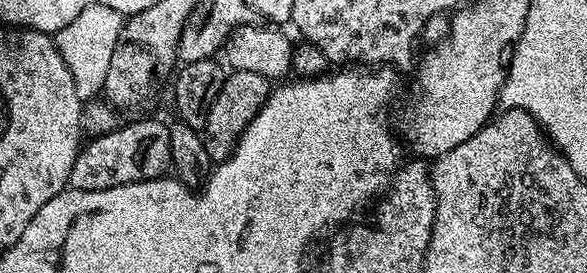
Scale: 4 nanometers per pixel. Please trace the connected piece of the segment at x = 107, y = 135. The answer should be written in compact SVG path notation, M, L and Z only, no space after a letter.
M140 118L137 122L128 122L125 126L99 133L93 142L85 141L74 160L74 168L70 168L68 186L74 190L98 192L106 188L118 188L122 184L145 182L147 178L163 178L169 173L172 157L170 156L170 132L165 123L156 118Z

